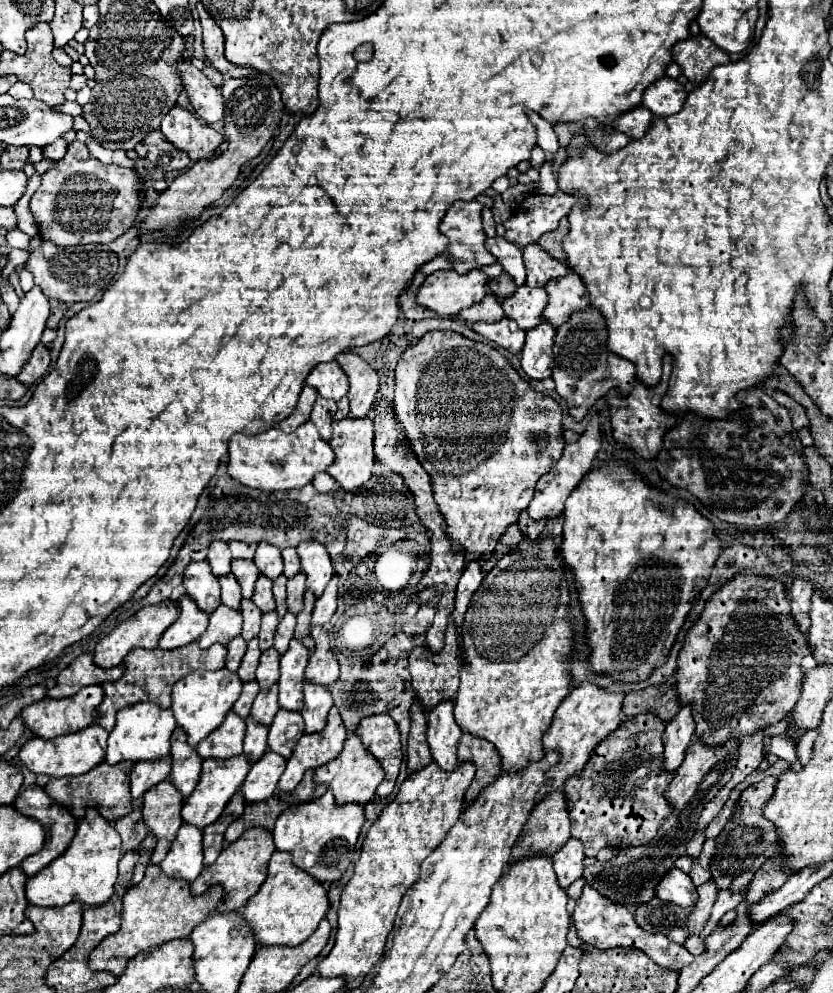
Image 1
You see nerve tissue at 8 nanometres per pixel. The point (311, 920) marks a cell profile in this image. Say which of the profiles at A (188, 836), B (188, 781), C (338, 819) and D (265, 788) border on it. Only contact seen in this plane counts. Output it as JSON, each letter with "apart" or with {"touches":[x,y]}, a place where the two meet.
{"A":"apart","B":"apart","C":{"touches":[300,867]},"D":"apart"}

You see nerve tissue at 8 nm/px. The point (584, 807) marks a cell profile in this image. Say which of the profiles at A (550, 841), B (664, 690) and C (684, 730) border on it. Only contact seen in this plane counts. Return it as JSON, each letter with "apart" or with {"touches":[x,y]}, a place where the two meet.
{"A":{"touches":[568,811]},"B":{"touches":[644,712]},"C":{"touches":[663,750]}}

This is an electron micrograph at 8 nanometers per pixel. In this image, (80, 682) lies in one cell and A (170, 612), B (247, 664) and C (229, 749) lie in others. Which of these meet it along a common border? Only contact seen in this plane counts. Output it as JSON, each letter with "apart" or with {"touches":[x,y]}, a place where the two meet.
{"A":{"touches":[104,667]},"B":"apart","C":"apart"}

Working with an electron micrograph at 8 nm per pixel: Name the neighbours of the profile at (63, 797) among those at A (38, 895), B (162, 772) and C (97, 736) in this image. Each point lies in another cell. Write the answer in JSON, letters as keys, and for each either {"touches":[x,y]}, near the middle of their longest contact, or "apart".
{"A":{"touches":[97,812]},"B":{"touches":[129,785]},"C":{"touches":[77,775]}}

